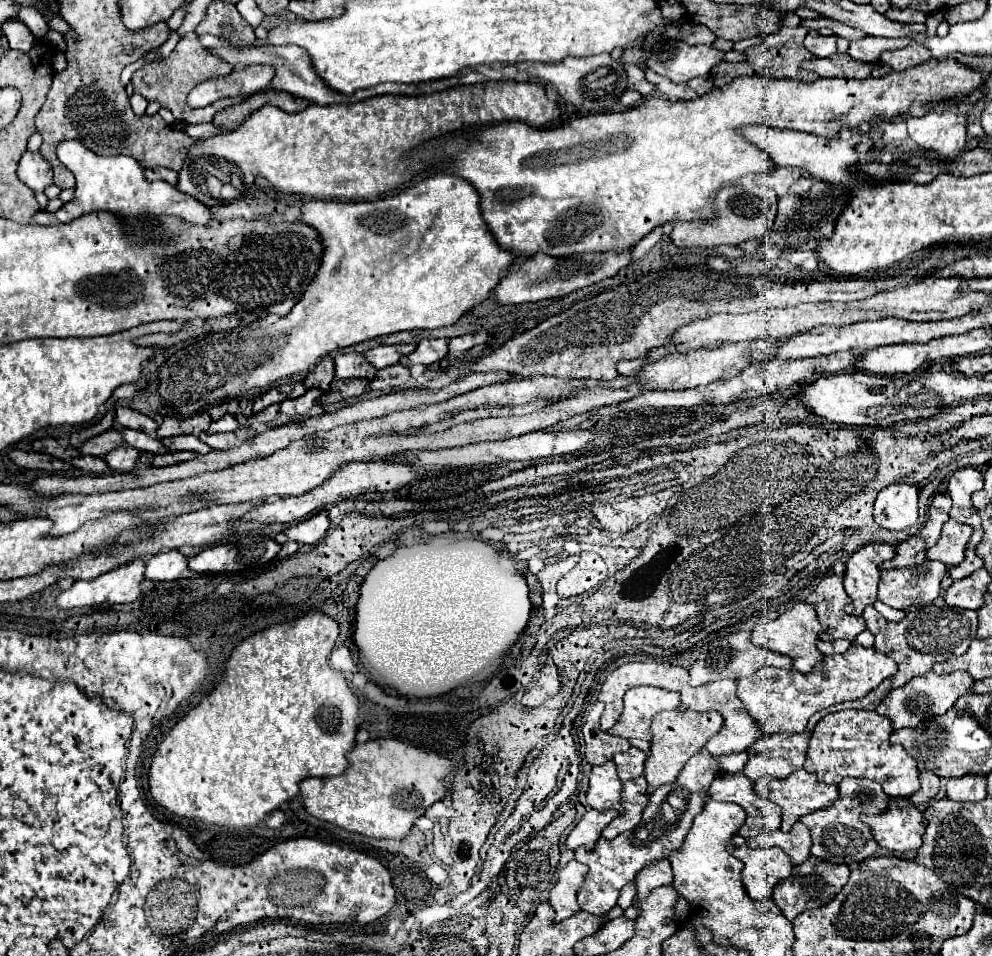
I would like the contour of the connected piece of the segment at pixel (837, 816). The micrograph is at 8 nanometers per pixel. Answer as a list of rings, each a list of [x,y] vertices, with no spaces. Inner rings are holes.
[[[845,777],[839,783],[839,797],[827,805],[827,809],[817,809],[815,813],[809,813],[807,817],[799,819],[801,823],[805,823],[811,831],[811,839],[813,839],[813,847],[811,847],[811,855],[831,861],[831,863],[845,863],[845,865],[855,865],[865,861],[867,857],[875,855],[879,845],[871,835],[871,829],[867,825],[863,825],[859,821],[859,817],[863,813],[883,813],[887,809],[889,797],[885,795],[885,791],[881,789],[879,783],[869,781],[869,779],[853,779],[853,777]]]

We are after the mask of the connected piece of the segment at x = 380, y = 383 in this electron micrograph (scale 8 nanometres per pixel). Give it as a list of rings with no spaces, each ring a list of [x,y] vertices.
[[[391,365],[391,367],[385,367],[381,371],[377,371],[375,379],[369,383],[369,387],[373,391],[381,391],[381,393],[389,393],[393,389],[403,389],[409,381],[411,373],[407,367],[403,365]]]

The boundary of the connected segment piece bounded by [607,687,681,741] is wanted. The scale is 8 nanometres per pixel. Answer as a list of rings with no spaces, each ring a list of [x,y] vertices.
[[[633,687],[625,693],[625,709],[607,731],[623,739],[651,739],[651,719],[659,711],[679,709],[679,693],[661,687]]]

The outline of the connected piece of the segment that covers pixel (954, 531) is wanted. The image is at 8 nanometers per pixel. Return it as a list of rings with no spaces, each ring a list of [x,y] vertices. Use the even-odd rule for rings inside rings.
[[[949,519],[943,525],[939,541],[931,549],[927,549],[927,559],[945,561],[949,567],[959,565],[965,559],[965,547],[967,547],[971,533],[973,529],[969,525],[961,525]]]

